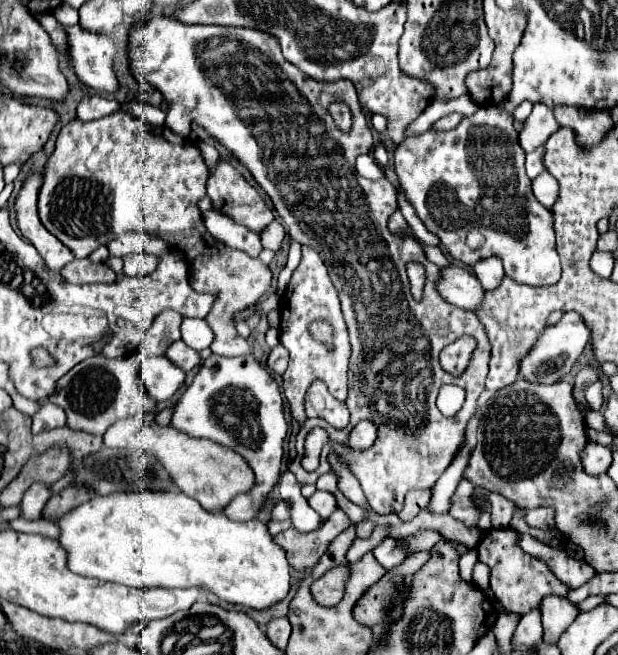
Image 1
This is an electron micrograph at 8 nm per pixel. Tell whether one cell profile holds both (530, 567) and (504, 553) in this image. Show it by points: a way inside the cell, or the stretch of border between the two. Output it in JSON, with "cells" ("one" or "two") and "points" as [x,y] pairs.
{"cells":"one","points":[[515,567]]}

